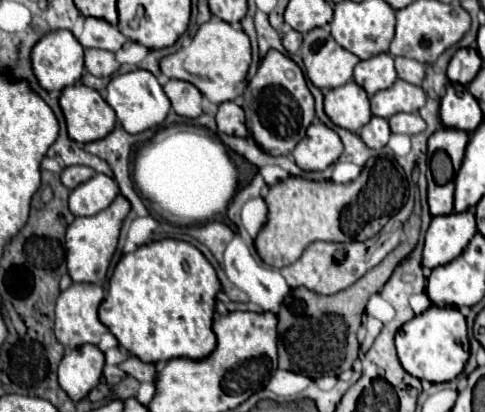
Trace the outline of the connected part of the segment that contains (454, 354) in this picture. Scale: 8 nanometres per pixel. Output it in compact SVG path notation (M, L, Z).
M430 305L422 315L416 315L396 333L396 349L402 367L424 381L444 383L458 377L468 361L466 319L456 307Z

